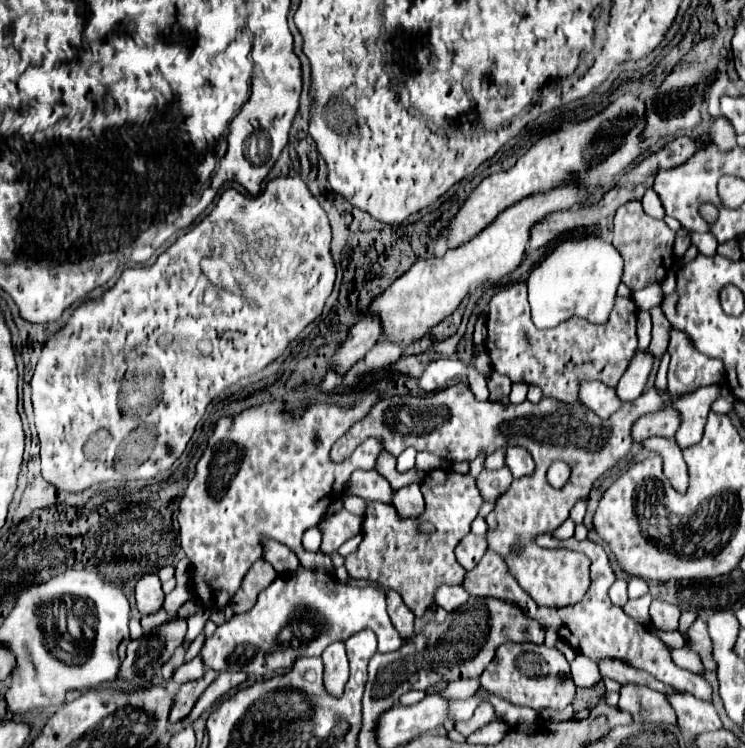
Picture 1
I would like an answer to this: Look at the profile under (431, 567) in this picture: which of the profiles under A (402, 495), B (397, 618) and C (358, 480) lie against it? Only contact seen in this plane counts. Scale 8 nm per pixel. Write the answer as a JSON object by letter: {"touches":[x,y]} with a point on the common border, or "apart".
{"A":{"touches":[411,516]},"B":{"touches":[403,600]},"C":{"touches":[379,501]}}

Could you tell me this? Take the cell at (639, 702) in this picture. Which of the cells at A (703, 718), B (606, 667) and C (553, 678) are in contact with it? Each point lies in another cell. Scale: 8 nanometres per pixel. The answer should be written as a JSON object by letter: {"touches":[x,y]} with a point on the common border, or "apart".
{"A":{"touches":[670,707]},"B":{"touches":[644,685]},"C":"apart"}

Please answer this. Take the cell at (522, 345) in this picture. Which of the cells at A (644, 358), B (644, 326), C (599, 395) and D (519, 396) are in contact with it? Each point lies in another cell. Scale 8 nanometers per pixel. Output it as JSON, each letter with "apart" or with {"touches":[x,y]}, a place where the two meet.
{"A":{"touches":[626,369]},"B":{"touches":[636,330]},"C":{"touches":[592,380]},"D":{"touches":[521,382]}}

